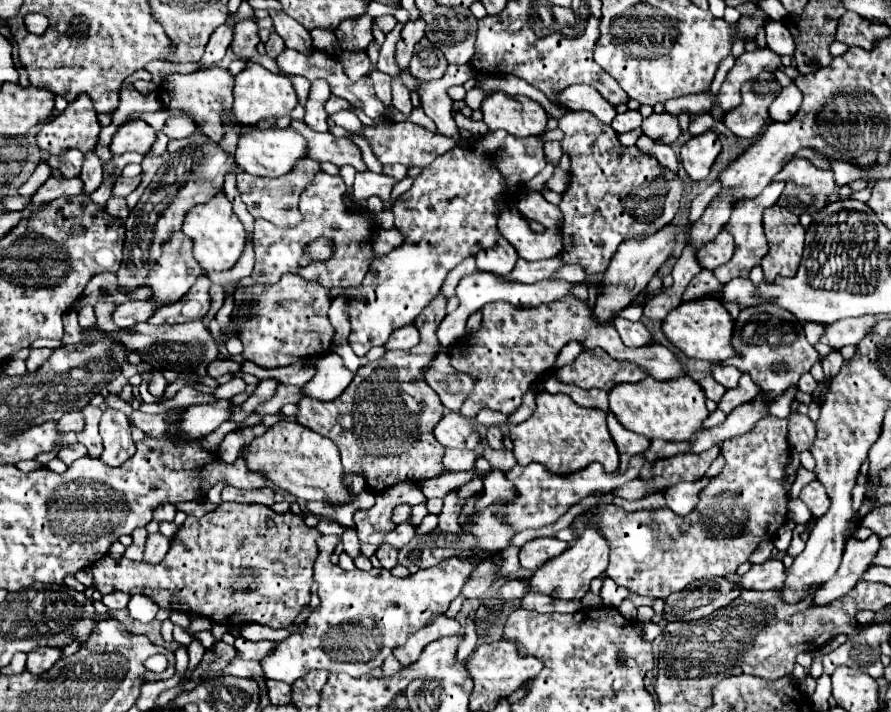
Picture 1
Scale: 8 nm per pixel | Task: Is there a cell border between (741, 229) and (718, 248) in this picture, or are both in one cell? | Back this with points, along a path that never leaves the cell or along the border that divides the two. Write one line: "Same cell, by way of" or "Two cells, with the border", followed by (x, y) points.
Two cells, with the border (713, 271), (718, 266), (727, 264), (728, 260), (734, 255), (734, 237), (724, 229)

